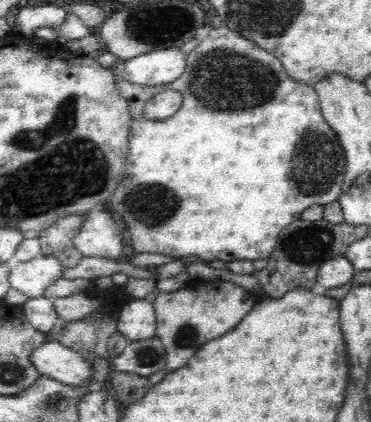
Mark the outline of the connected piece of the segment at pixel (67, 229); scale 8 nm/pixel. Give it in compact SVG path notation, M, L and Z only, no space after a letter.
M67 213L67 216L61 217L56 224L41 231L38 237L41 254L58 258L64 268L72 269L76 266L83 254L74 246L73 240L84 224L84 219L86 214Z

